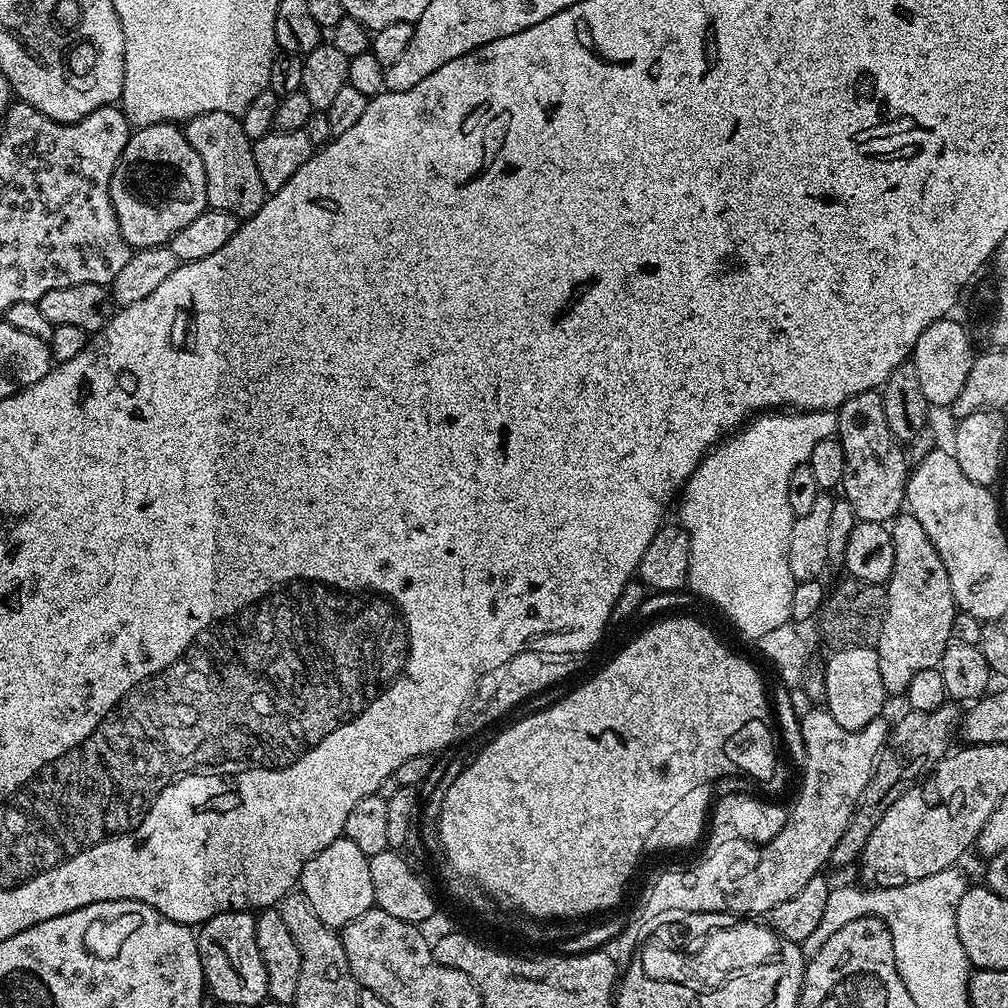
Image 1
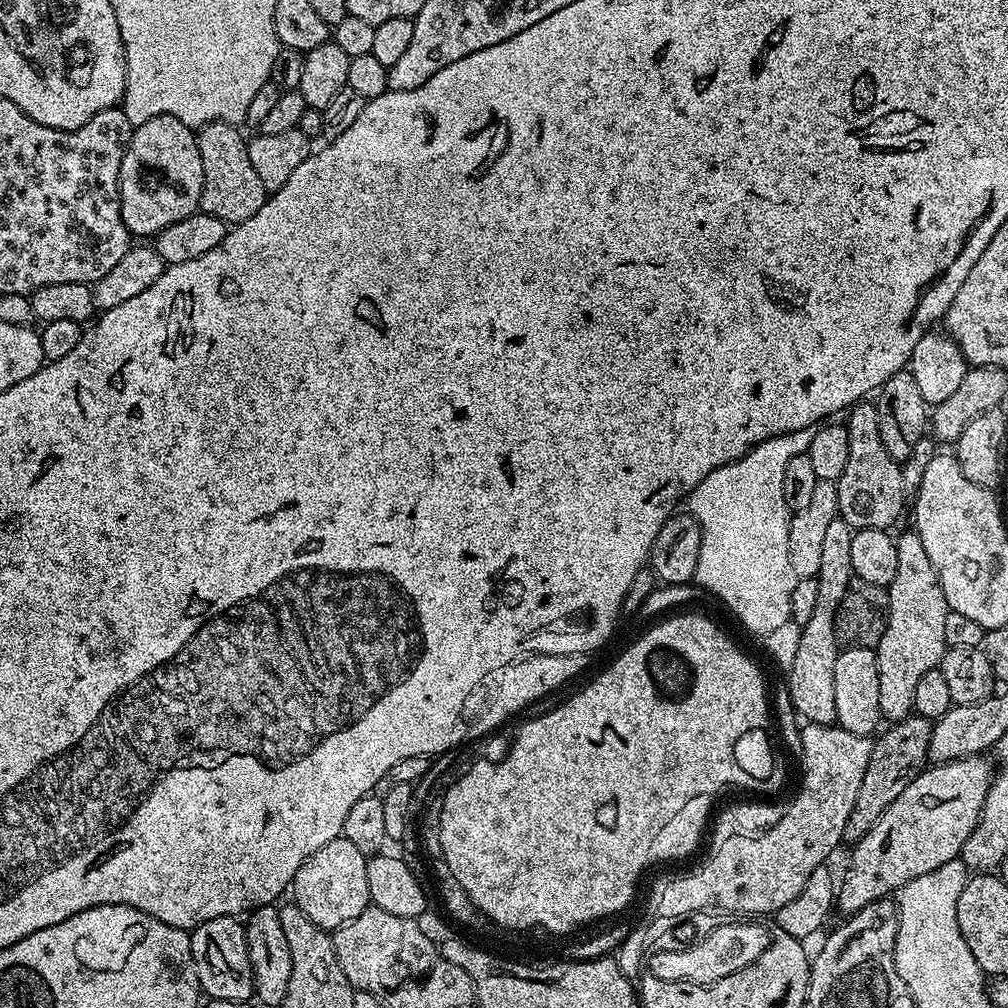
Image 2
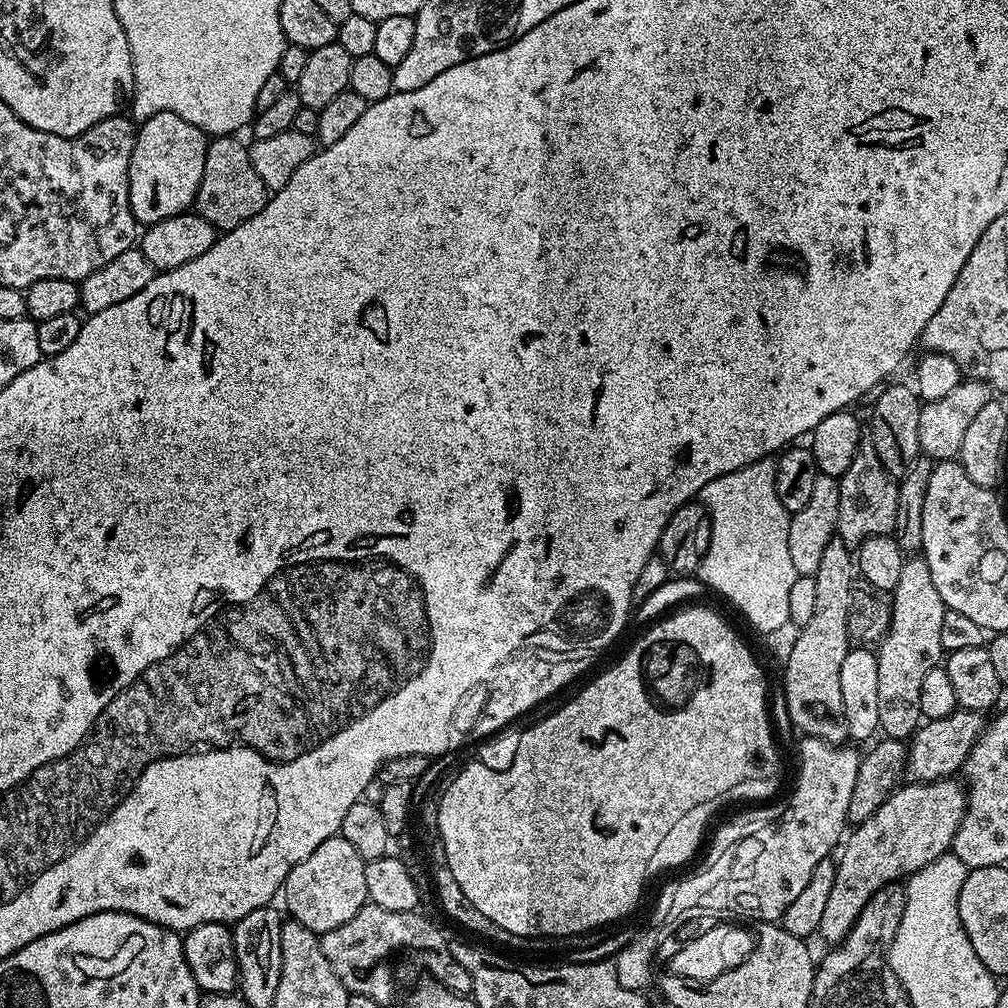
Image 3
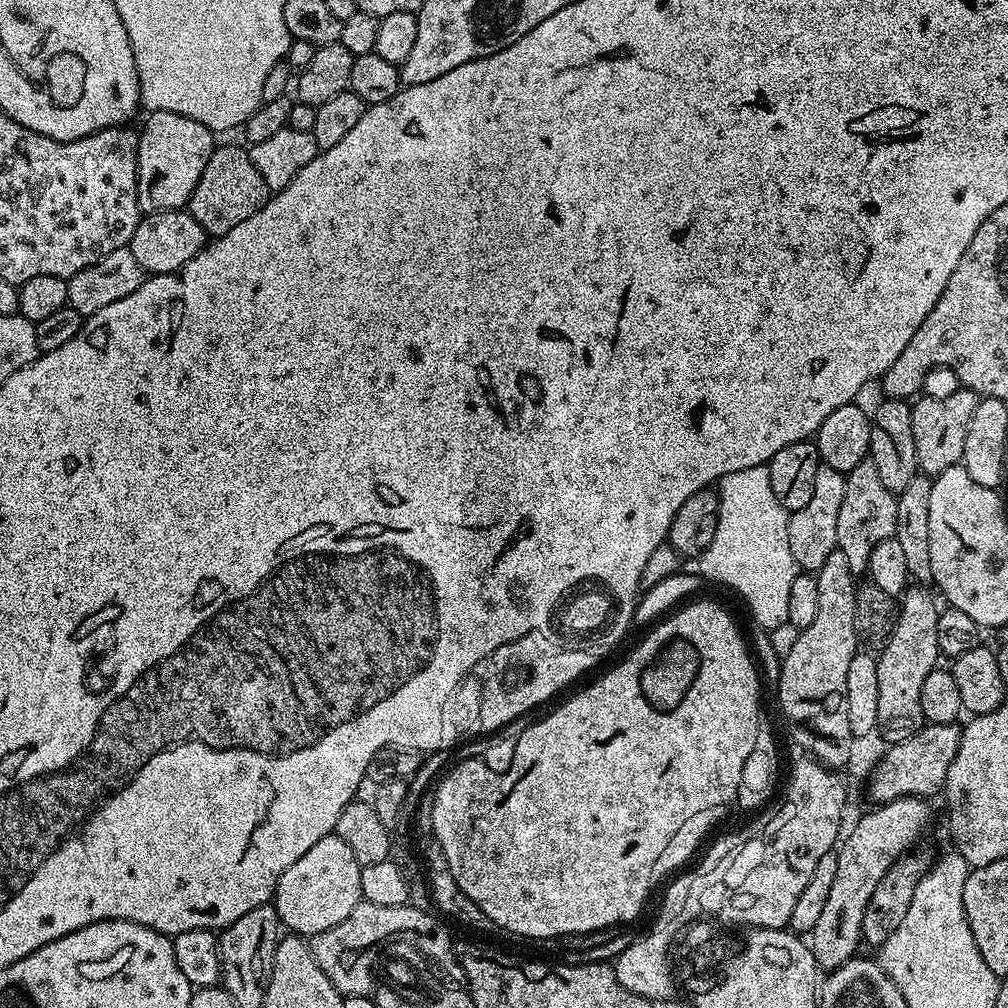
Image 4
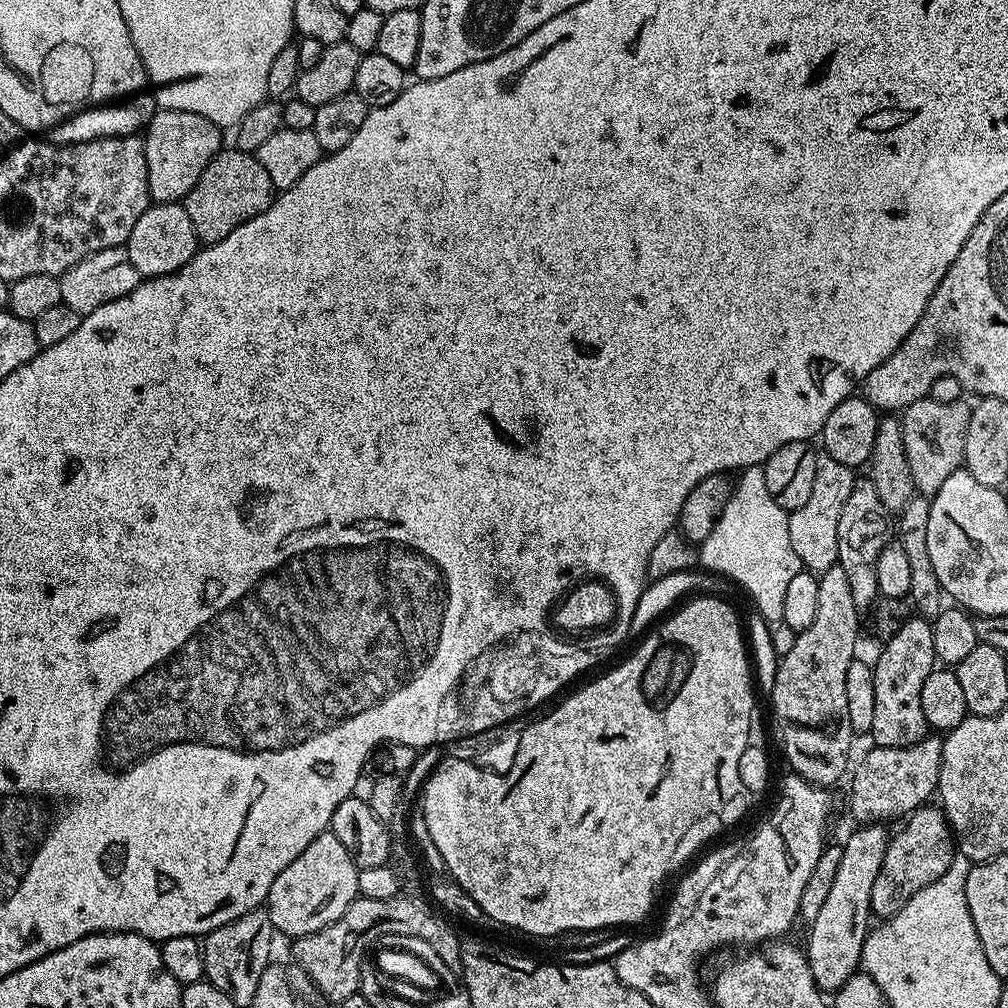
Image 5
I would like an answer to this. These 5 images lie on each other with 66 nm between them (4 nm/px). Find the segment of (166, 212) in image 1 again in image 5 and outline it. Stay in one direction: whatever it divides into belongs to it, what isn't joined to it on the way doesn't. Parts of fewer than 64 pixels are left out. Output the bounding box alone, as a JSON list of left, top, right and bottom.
[142,108,221,204]

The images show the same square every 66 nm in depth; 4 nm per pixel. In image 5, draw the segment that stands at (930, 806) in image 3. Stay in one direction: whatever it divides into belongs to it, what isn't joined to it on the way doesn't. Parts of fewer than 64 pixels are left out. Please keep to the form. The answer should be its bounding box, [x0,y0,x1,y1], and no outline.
[806,823,890,994]

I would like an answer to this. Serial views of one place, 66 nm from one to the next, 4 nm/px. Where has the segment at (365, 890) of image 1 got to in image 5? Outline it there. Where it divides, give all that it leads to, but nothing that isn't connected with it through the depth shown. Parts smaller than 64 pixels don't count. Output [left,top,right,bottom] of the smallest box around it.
[266,830,358,938]

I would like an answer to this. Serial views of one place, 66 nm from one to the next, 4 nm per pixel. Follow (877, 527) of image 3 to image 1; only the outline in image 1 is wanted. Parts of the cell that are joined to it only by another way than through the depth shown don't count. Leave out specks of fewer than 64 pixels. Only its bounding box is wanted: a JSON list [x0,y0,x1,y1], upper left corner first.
[836,390,910,525]

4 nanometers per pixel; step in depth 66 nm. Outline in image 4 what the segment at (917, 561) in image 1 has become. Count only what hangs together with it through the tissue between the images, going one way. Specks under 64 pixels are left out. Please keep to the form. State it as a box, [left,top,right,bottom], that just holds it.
[876,586,942,745]

